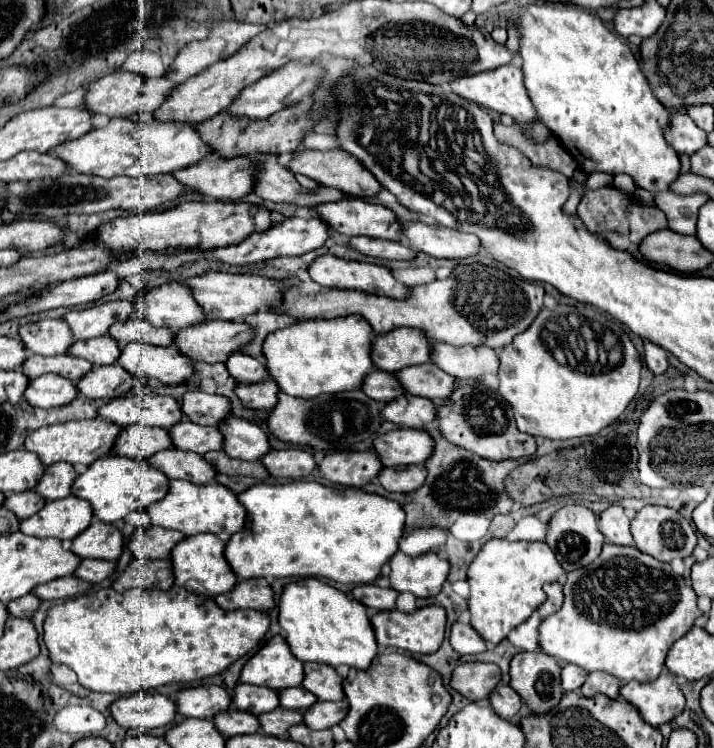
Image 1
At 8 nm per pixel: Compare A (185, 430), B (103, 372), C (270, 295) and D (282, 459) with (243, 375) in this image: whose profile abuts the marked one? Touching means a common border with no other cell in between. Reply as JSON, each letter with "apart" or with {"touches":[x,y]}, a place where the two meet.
{"A":"apart","B":"apart","C":"apart","D":"apart"}

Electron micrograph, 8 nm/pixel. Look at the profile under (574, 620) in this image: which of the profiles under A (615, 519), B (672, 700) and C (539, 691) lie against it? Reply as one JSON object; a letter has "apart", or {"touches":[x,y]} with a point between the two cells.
{"A":{"touches":[618,544]},"B":{"touches":[642,682]},"C":{"touches":[550,656]}}

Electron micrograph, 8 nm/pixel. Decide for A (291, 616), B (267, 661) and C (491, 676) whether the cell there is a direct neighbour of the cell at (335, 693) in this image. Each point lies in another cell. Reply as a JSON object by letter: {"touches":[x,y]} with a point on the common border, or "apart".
{"A":{"touches":[320,662]},"B":{"touches":[303,674]},"C":"apart"}

